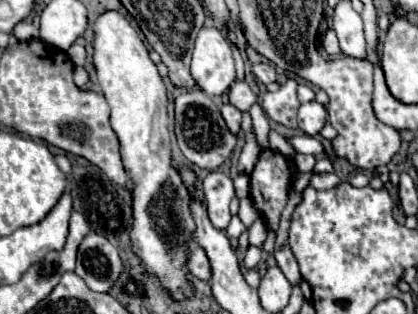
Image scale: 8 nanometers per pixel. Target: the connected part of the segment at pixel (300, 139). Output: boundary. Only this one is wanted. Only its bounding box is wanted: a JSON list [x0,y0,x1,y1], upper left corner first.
[292,135,324,155]

